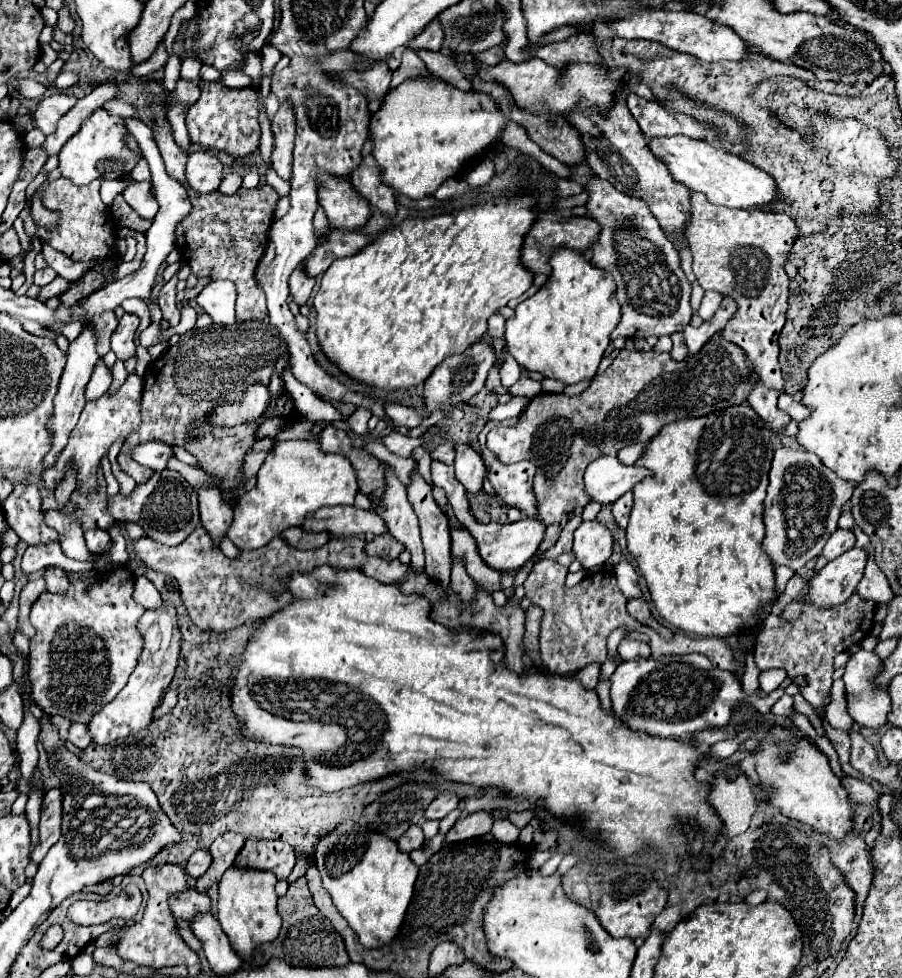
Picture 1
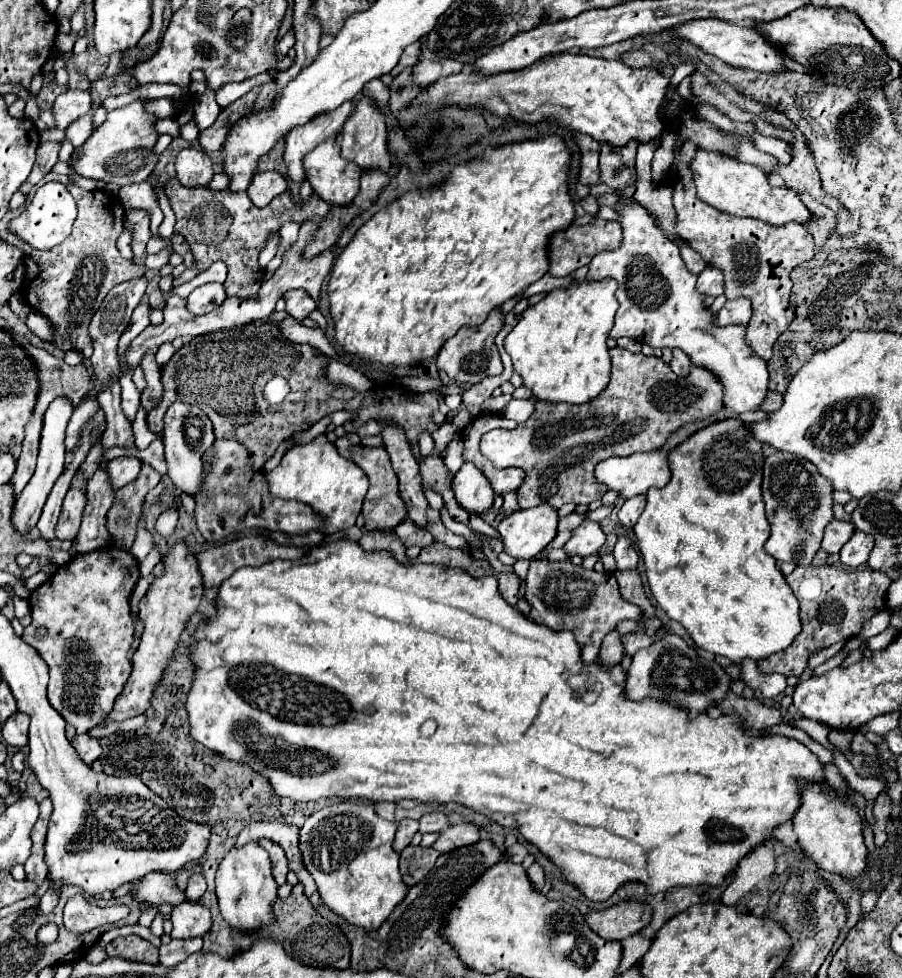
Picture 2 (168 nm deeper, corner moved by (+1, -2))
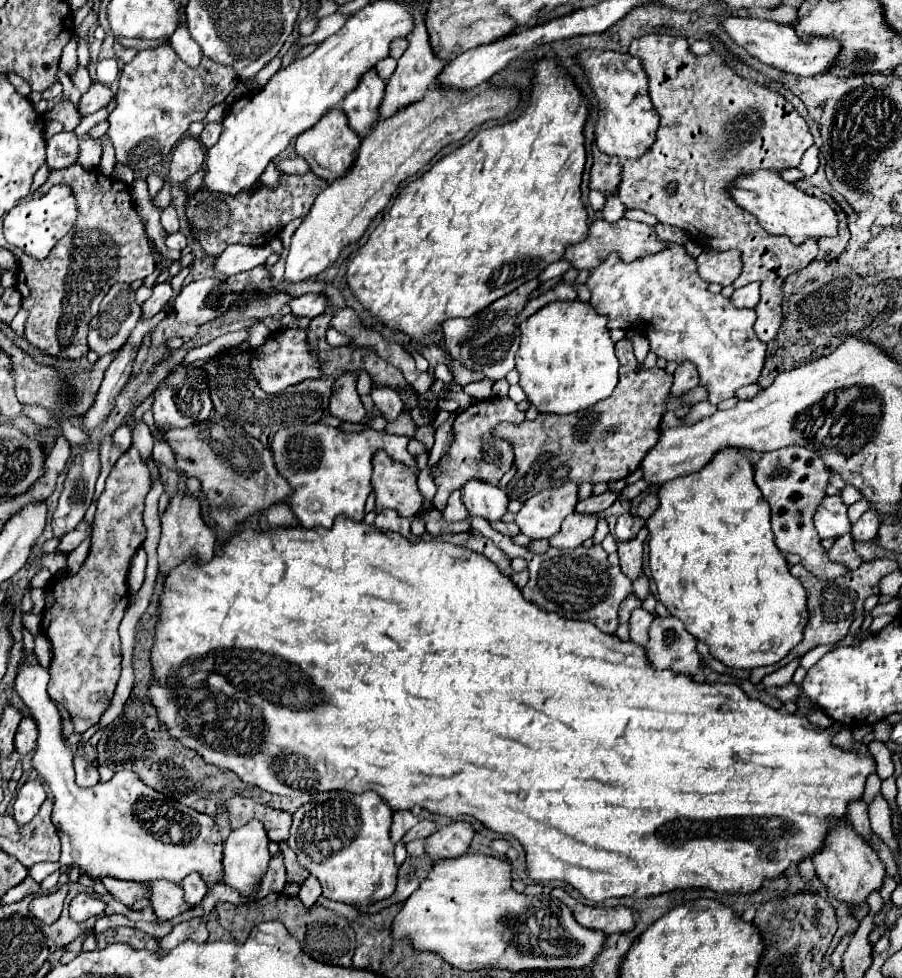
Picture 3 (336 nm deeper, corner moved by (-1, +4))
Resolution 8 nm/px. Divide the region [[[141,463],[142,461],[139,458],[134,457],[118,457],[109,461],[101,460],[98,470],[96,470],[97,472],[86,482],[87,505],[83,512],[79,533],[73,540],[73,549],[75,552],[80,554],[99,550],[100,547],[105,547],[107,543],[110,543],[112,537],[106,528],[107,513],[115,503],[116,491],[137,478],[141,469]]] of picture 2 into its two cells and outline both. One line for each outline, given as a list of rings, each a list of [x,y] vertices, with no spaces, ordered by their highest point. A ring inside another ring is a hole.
[[[118,457],[108,461],[109,476],[116,491],[137,478],[141,463],[142,461],[139,458],[134,457]]]
[[[101,460],[96,471],[86,482],[87,505],[79,533],[73,540],[73,549],[79,554],[99,550],[112,538],[106,528],[106,517],[115,503],[116,490],[109,476],[108,460]]]

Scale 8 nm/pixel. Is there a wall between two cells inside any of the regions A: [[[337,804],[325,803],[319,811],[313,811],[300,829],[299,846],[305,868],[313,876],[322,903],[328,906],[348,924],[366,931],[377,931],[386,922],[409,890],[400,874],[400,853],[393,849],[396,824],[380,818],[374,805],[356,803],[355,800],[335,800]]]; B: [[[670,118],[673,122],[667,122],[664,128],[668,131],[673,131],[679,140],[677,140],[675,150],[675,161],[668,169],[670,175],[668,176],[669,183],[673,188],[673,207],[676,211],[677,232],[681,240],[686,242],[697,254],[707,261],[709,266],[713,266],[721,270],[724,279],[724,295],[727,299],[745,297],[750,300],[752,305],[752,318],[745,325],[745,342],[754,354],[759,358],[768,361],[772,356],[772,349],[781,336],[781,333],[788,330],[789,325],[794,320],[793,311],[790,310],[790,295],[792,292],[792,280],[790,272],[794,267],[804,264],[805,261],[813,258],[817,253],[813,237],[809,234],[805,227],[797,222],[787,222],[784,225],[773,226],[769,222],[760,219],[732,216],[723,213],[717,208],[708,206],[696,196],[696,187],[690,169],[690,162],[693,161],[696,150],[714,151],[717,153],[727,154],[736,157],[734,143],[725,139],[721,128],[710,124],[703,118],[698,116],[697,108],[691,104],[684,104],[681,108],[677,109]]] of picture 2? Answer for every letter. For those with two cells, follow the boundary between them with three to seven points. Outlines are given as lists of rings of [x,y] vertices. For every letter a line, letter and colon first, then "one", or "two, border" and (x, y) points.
A: one
B: one

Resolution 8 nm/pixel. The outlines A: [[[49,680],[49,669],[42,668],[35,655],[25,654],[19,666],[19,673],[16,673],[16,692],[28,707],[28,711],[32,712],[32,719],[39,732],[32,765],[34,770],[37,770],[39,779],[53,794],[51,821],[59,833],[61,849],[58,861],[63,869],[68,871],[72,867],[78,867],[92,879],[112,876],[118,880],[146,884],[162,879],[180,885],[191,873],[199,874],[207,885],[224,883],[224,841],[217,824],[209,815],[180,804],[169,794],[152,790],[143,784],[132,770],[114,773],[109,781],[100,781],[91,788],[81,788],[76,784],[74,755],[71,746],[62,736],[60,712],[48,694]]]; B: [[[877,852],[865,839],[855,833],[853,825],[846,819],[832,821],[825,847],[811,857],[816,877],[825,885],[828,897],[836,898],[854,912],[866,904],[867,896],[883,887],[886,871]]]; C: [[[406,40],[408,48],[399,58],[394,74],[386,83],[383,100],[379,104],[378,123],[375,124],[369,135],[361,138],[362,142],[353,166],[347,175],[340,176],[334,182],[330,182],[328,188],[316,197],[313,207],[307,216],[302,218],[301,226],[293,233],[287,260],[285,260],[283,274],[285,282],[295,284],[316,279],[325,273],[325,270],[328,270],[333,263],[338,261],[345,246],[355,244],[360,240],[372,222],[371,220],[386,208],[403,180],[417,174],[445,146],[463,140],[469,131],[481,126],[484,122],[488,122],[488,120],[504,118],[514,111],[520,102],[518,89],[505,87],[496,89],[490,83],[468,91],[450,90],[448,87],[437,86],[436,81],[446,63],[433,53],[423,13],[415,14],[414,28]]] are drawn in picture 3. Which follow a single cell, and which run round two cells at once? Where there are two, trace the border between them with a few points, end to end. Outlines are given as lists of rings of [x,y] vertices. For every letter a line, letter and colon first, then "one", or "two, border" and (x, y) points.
A: one
B: one
C: two, border (435, 85), (421, 99), (399, 109), (389, 117), (378, 120)

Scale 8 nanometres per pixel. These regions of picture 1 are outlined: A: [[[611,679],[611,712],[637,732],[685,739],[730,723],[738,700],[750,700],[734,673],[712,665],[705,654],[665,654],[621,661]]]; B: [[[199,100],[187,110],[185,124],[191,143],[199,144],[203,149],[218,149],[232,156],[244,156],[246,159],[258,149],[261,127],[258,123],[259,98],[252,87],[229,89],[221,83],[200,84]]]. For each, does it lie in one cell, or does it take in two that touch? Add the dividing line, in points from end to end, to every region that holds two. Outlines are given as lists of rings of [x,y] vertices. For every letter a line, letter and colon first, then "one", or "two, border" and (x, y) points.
A: one
B: one

